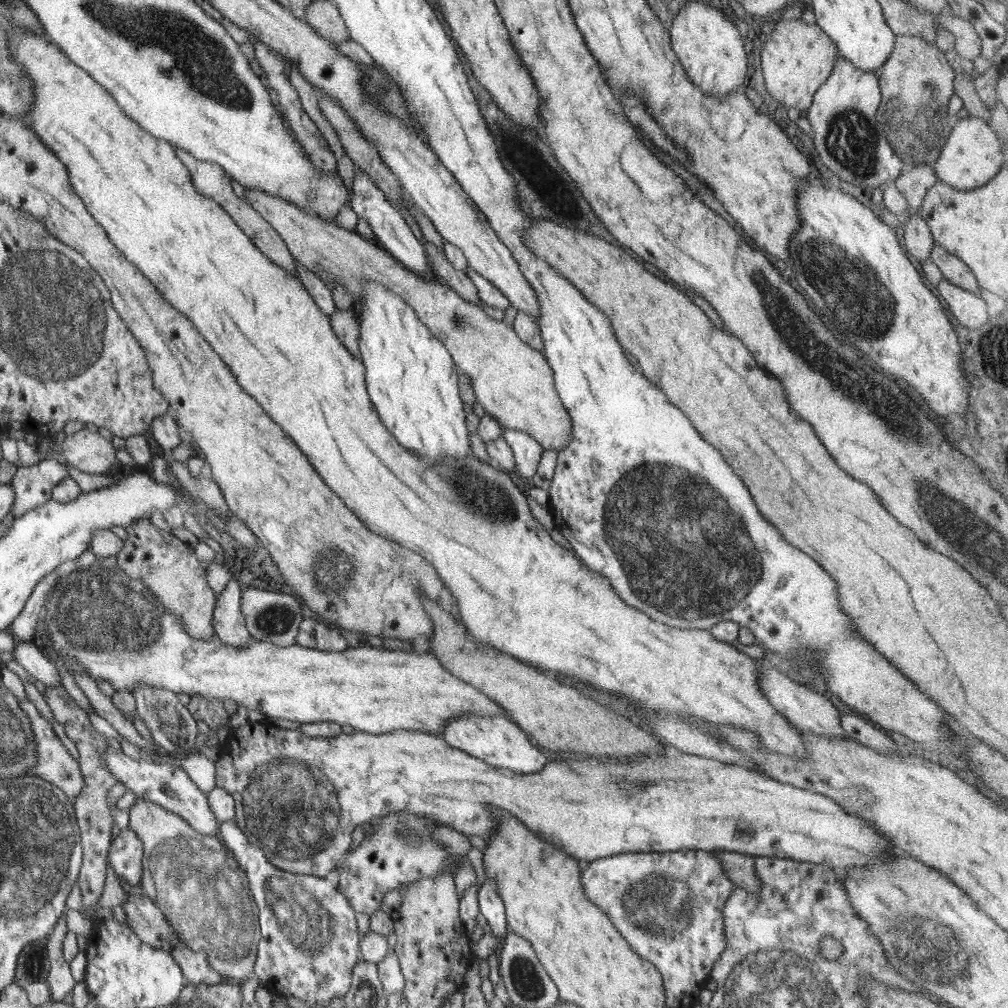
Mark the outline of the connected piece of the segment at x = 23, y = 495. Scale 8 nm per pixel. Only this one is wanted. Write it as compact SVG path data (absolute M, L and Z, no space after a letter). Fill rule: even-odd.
M44 458L31 467L17 467L10 485L15 494L11 504L14 517L22 516L29 510L52 499L52 490L69 472L56 459Z

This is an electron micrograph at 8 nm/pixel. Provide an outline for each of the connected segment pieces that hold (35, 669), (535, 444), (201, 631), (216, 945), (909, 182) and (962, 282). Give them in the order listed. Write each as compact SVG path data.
M38 641L17 642L13 652L14 661L20 664L31 676L43 682L45 686L62 685L62 678L54 663Z
M504 428L502 436L513 450L516 461L515 469L524 478L531 480L541 461L543 446L529 434L514 429Z
M150 518L125 528L127 540L118 553L117 568L132 579L142 579L155 599L171 610L173 615L183 620L185 629L196 639L209 639L212 632L212 610L216 608L216 594L208 588L204 580L204 568L194 550L180 542L176 536L160 530L151 523Z
M137 796L136 803L128 809L129 827L135 830L142 841L141 886L148 898L156 901L180 934L196 949L208 950L211 961L222 972L229 972L240 983L253 976L250 964L257 961L255 948L258 943L256 901L252 902L251 880L240 866L235 854L224 839L204 834L188 824L180 815L166 811L147 798Z
M916 165L910 173L902 172L893 186L906 197L909 204L909 214L912 216L918 213L925 194L929 189L932 189L932 186L935 186L937 181L938 178L935 175L933 166Z
M936 242L932 247L930 258L942 271L944 279L949 280L953 285L959 286L972 294L980 296L981 286L976 280L976 275L961 258L949 253Z

